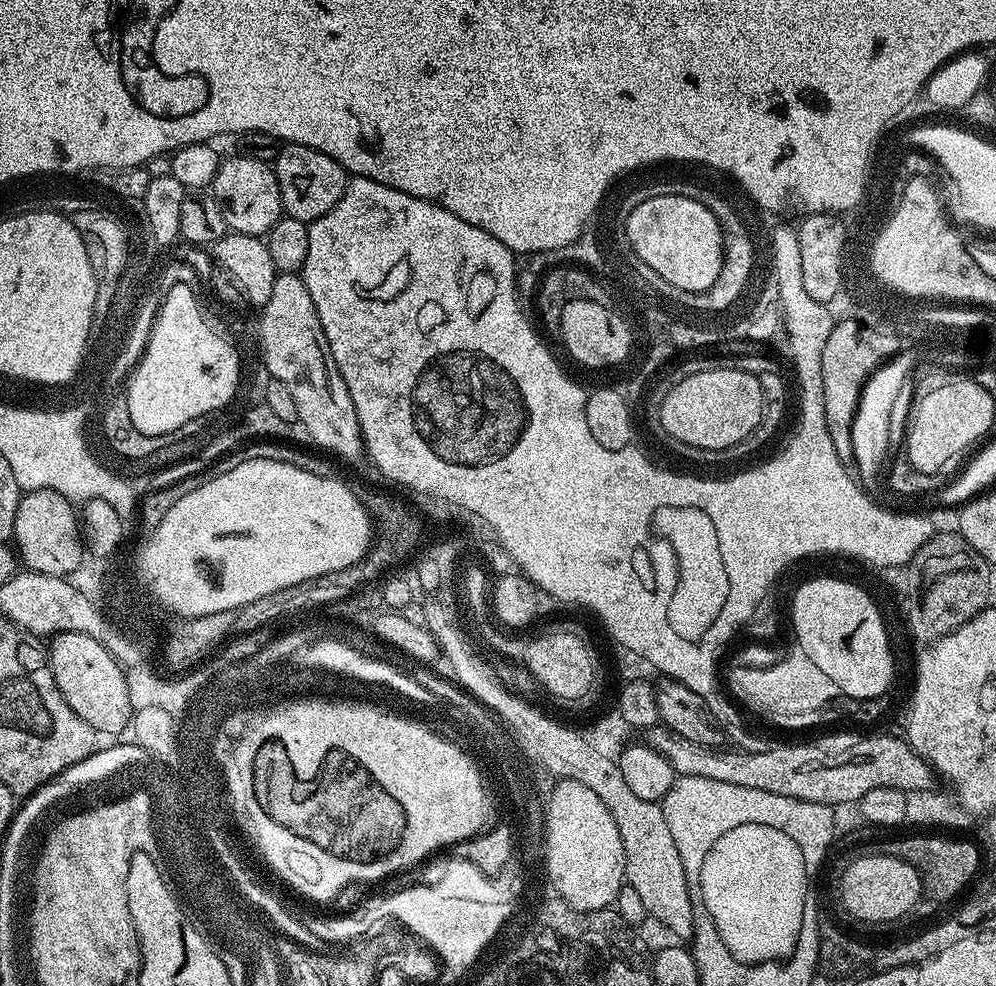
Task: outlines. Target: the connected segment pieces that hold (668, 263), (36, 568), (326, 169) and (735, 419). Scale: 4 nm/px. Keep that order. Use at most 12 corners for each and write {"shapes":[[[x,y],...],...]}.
{"shapes":[[[650,198],[622,225],[682,290],[718,278],[725,233],[701,202]],[[21,495],[11,539],[27,571],[67,578],[86,551],[73,501]],[[285,143],[274,161],[283,215],[322,218],[348,188],[330,154]],[[707,368],[661,403],[664,432],[706,450],[741,443],[760,383]]]}

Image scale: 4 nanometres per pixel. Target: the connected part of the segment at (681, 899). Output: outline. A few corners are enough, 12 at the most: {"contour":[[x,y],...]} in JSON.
{"contour":[[564,722],[532,756],[606,802],[627,887],[691,937],[690,874],[663,807]]}

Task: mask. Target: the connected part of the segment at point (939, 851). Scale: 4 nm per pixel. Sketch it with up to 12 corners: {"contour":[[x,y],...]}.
{"contour":[[880,840],[875,851],[920,875],[925,897],[952,900],[980,868],[968,840]]}

